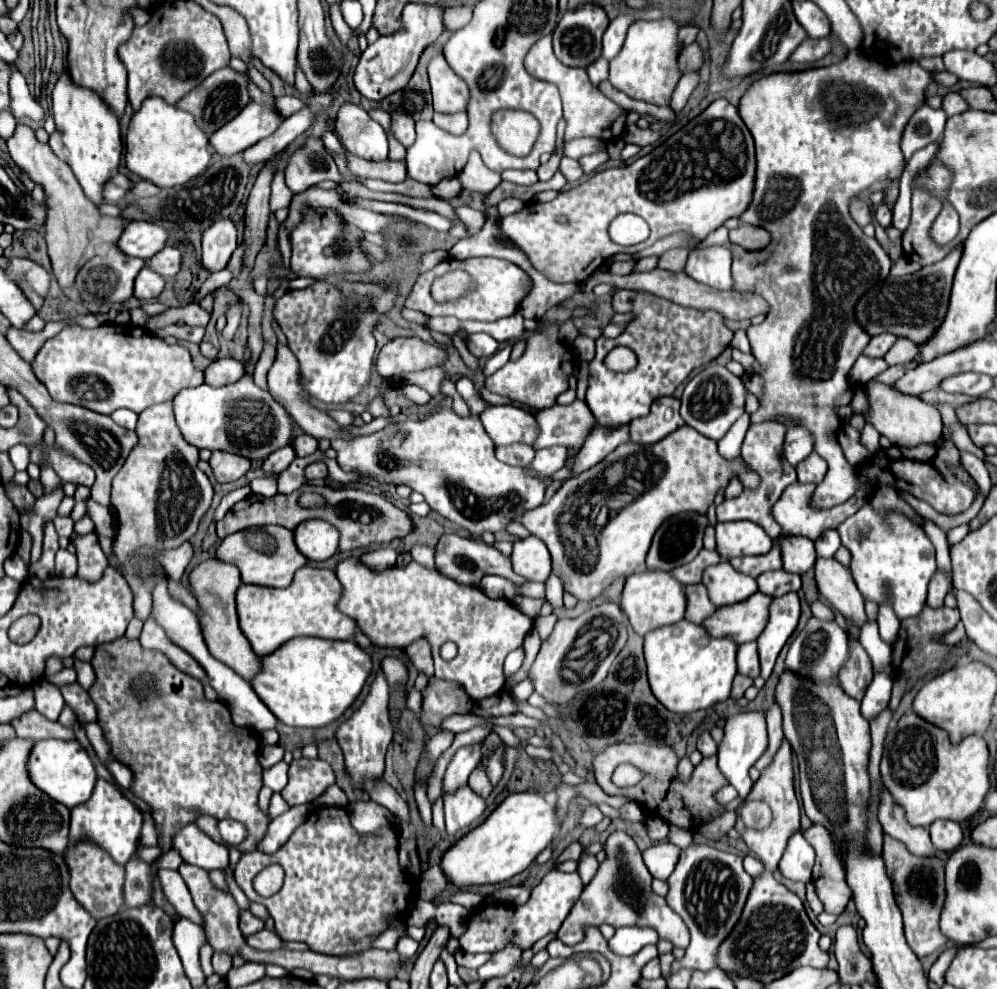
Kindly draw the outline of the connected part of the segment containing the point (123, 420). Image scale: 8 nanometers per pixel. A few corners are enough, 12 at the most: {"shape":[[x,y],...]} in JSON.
{"shape":[[132,410],[112,414],[120,426],[136,426],[138,414]]}

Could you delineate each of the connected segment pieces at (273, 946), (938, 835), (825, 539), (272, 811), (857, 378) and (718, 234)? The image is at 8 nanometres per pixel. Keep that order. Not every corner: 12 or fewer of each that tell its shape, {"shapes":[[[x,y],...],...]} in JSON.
{"shapes":[[[274,930],[248,936],[258,950],[280,950],[282,938]],[[952,820],[930,826],[932,844],[952,852],[962,842],[962,828]],[[836,530],[816,540],[820,558],[834,558],[842,540]],[[274,794],[268,808],[270,818],[288,812],[290,806],[280,794]],[[858,356],[850,370],[854,384],[862,386],[888,364],[882,358]],[[724,226],[708,234],[696,250],[714,244],[728,244],[728,230]]]}

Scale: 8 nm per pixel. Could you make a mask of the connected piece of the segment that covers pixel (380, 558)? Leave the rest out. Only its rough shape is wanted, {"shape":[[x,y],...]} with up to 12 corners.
{"shape":[[390,546],[364,552],[360,558],[374,570],[392,568],[398,550]]}

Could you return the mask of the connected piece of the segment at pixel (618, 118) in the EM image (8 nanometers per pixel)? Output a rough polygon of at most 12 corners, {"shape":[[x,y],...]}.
{"shape":[[552,36],[526,54],[530,76],[557,85],[564,142],[620,138],[626,110],[584,68],[560,63]]}

